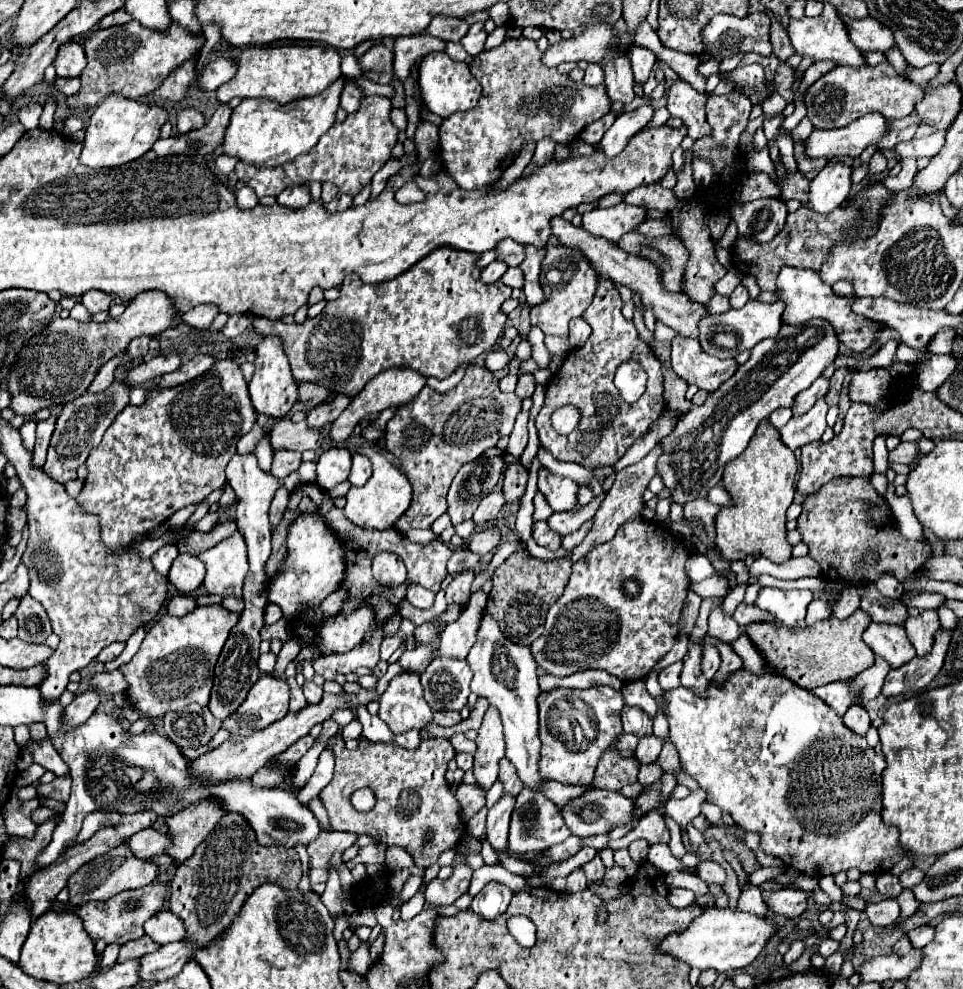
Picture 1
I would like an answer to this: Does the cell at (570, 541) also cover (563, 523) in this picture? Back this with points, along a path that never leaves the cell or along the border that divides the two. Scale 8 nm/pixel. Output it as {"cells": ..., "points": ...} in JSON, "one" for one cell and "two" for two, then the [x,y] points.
{"cells":"two","points":[[562,537],[567,536],[567,534],[572,534],[573,532],[575,532],[575,530],[578,530],[587,520],[592,520]]}

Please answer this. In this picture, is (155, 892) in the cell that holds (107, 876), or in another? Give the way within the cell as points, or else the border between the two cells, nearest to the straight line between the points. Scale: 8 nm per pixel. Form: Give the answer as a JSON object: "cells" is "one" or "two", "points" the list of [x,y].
{"cells":"two","points":[[68,901],[73,906],[80,906],[88,901],[105,901],[123,890],[140,888],[155,881]]}

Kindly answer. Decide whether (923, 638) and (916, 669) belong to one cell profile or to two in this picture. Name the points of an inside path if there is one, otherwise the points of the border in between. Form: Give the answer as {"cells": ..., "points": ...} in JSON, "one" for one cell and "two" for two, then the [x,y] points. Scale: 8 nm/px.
{"cells":"two","points":[[916,657],[924,658],[926,655],[929,655],[929,652],[931,652],[931,648],[933,647],[935,634],[939,631],[940,627]]}

